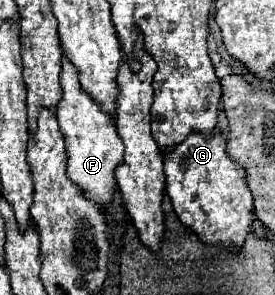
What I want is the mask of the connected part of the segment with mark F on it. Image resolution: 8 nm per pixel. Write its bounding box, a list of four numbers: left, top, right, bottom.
[56,55,124,209]

